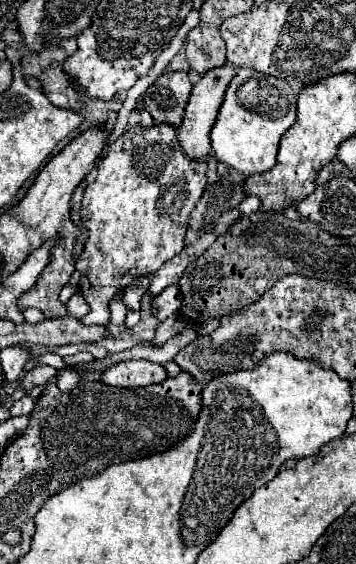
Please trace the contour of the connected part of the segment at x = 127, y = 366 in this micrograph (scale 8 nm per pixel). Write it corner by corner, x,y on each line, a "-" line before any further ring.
123,361
109,367
101,381
113,387
147,387
167,379
167,369
151,361

